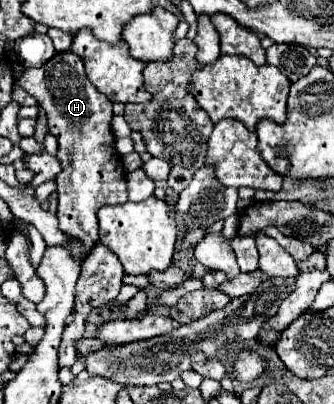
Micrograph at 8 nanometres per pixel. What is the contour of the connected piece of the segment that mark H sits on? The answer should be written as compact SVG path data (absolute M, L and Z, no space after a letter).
M56 53L48 63L36 69L26 69L16 81L18 87L26 89L48 117L48 129L58 139L58 161L62 171L56 177L58 183L58 221L60 231L72 235L84 245L86 255L98 241L98 219L96 211L102 205L118 205L128 201L126 191L126 169L120 163L120 155L114 147L114 135L110 131L112 103L104 99L88 83L82 59L66 53Z

